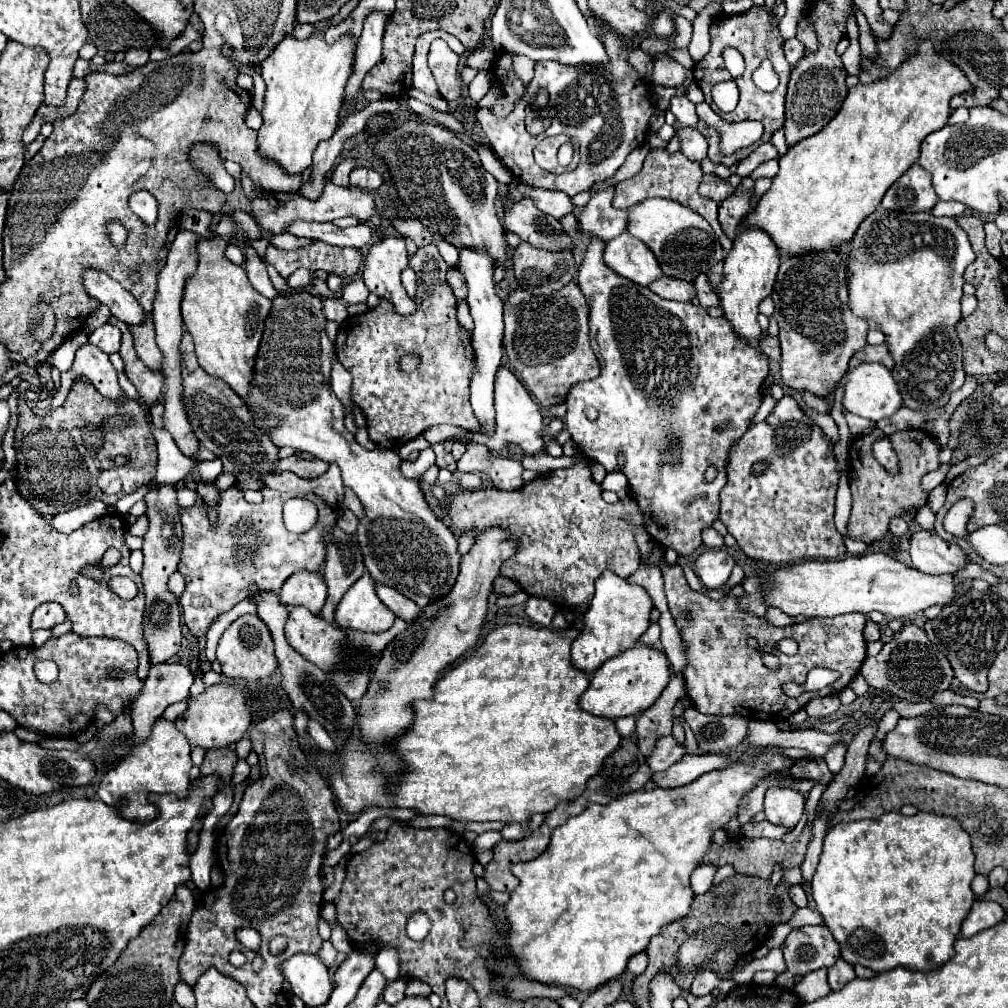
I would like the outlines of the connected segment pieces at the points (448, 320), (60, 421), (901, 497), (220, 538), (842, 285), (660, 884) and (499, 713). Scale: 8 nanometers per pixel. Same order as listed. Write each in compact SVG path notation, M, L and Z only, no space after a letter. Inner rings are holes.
M435 241L419 247L409 257L409 265L417 273L417 311L403 317L395 313L387 299L381 299L375 309L347 317L335 341L337 359L353 377L351 397L367 419L369 437L377 447L389 449L399 449L425 429L441 423L479 431L469 405L471 339L455 319L455 295L445 281L449 267L439 255ZM405 353L421 357L419 371L403 375L397 369L399 355Z
M79 377L65 399L65 403L47 413L47 415L35 415L25 401L19 403L19 425L15 429L15 449L17 449L17 487L19 493L33 503L33 507L47 517L53 517L57 513L63 513L71 507L79 507L87 503L87 499L103 499L107 505L115 505L121 495L137 491L141 485L155 479L157 469L157 443L151 431L151 425L147 421L147 413L143 407L129 397L121 397L119 401L111 401L101 397L87 379ZM123 455L129 459L125 467L115 465L115 457ZM105 469L115 469L121 475L123 491L119 495L105 495L99 485L97 477Z
M875 427L869 435L855 437L851 439L851 449L849 449L849 489L853 493L853 509L851 517L847 523L847 537L853 541L863 541L867 545L885 539L887 537L887 527L893 517L901 517L903 511L909 509L919 509L927 503L929 493L921 487L921 477L937 471L941 467L939 463L939 445L933 441L933 437L923 431L923 429L905 429L889 435L893 449L899 459L899 473L889 473L875 457L871 451L873 441L887 437L879 427Z
M237 483L221 491L221 499L215 503L215 523L209 521L211 507L207 505L193 505L181 511L183 547L179 573L185 577L185 591L179 597L179 605L183 609L185 625L197 639L207 635L211 623L239 601L263 591L279 589L295 571L319 571L325 563L331 527L337 523L337 507L329 505L325 499L317 501L315 493L307 493L305 499L313 501L319 509L319 521L305 533L291 533L283 523L283 503L289 495L265 485L259 491L263 493L263 501L257 505L243 499Z
M831 249L787 255L781 259L771 297L775 303L773 319L779 325L783 383L825 397L839 385L853 353L867 345L867 321L849 309L843 261Z
M775 747L751 749L743 759L753 759L753 763L731 763L727 769L703 773L679 789L643 789L627 793L607 807L587 807L581 815L553 829L549 847L537 859L511 867L521 883L505 905L511 923L509 947L521 959L519 967L527 979L593 991L619 977L627 969L627 961L645 951L651 937L661 933L661 927L689 915L695 897L689 877L711 849L713 833L725 829L729 819L739 815L743 797L759 779L773 771L785 771L795 763Z
M505 625L505 627L497 627L493 629L487 639L483 641L483 645L467 659L463 659L457 667L453 667L451 671L447 671L435 685L435 697L431 701L415 701L415 721L409 729L407 735L403 735L397 743L395 749L401 755L401 759L405 761L405 773L403 779L399 781L397 787L387 789L385 781L381 777L381 773L377 773L375 769L375 761L367 759L367 755L363 753L363 741L361 739L349 739L347 743L347 753L333 761L327 755L321 755L321 763L329 769L329 777L331 777L331 787L337 795L337 801L341 805L343 811L347 813L361 813L363 807L375 805L375 807L409 807L409 809L417 809L417 813L421 815L447 815L455 821L503 821L503 823L523 823L527 821L531 815L535 813L547 813L553 811L561 801L571 801L577 795L581 795L585 791L585 783L589 777L593 777L603 761L615 753L621 745L621 735L615 727L615 721L605 719L605 717L597 717L591 715L587 711L583 711L579 707L579 699L585 693L585 689L589 687L589 675L583 669L577 669L571 665L571 643L579 637L579 631L575 627L567 627L567 629L545 629L545 627L525 627L525 625Z

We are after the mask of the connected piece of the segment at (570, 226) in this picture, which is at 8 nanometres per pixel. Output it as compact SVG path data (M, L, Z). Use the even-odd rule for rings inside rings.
M567 215L561 219L561 225L565 227L565 235L571 237L571 249L565 251L547 251L547 249L539 249L533 247L529 243L519 243L517 253L513 253L513 271L515 277L521 285L523 291L531 293L531 295L551 295L555 291L559 291L561 287L565 287L567 283L573 281L573 277L577 275L577 263L575 263L575 241L579 237L579 225L575 215Z

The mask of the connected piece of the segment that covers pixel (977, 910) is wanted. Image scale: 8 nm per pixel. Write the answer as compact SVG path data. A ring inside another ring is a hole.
M975 901L971 911L969 911L969 917L963 921L963 927L961 927L961 937L973 937L997 923L1001 923L1005 917L1005 911L1001 909L999 903L993 903L993 901Z

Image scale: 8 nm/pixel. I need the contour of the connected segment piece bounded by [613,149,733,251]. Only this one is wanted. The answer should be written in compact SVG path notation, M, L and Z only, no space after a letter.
M651 149L649 155L645 157L645 163L643 163L643 169L627 179L627 181L621 181L617 183L617 189L615 189L615 197L613 197L613 205L619 207L619 209L627 209L627 207L633 207L649 197L667 197L667 199L673 199L681 205L687 205L691 207L693 211L697 211L701 217L705 217L709 221L709 225L713 227L715 235L719 237L719 243L723 245L725 251L731 249L731 239L721 231L719 227L719 221L717 221L717 207L719 203L717 201L711 201L707 197L703 197L699 193L699 183L703 179L703 171L701 171L701 165L695 163L695 161L689 161L681 151L677 153L669 153L667 149Z

